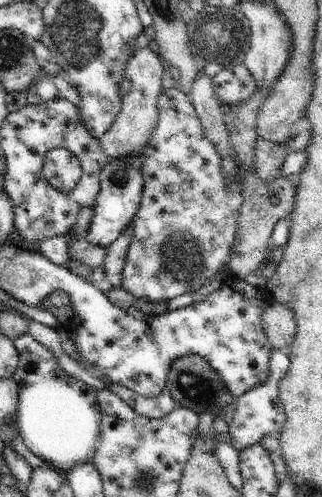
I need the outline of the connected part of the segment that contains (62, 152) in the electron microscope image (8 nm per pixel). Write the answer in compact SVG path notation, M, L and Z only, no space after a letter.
M54 149L46 155L43 175L56 190L68 195L80 180L81 162L68 149Z

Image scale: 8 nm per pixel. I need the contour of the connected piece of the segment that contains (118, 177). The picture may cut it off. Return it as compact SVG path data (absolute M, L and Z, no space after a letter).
M145 154L126 160L111 160L102 169L100 190L93 204L93 219L85 239L93 245L106 249L120 236L120 233L133 220L142 196L143 176L141 166Z

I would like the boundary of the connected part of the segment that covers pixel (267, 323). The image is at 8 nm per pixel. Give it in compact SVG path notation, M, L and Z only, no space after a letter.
M272 303L262 315L262 330L266 333L272 350L286 350L296 336L296 322L291 309Z

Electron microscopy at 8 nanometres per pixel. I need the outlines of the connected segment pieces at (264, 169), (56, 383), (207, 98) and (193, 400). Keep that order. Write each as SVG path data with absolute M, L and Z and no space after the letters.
M259 137L253 151L255 152L255 174L268 185L279 176L280 169L290 153L289 146Z
M30 333L22 334L13 340L13 343L19 354L19 365L12 378L19 390L17 427L22 442L32 454L39 456L46 463L46 466L57 472L68 473L74 467L90 463L100 444L102 415L97 399L99 390L66 373L58 365L54 353L36 341Z
M199 71L188 95L194 105L196 114L200 117L207 137L217 146L220 156L223 158L230 155L237 162L223 121L223 108L213 91L211 77Z
M188 355L174 361L167 376L166 389L178 405L192 409L196 414L209 410L216 418L218 415L223 416L222 408L236 401L223 384L219 374L211 368L205 358Z

